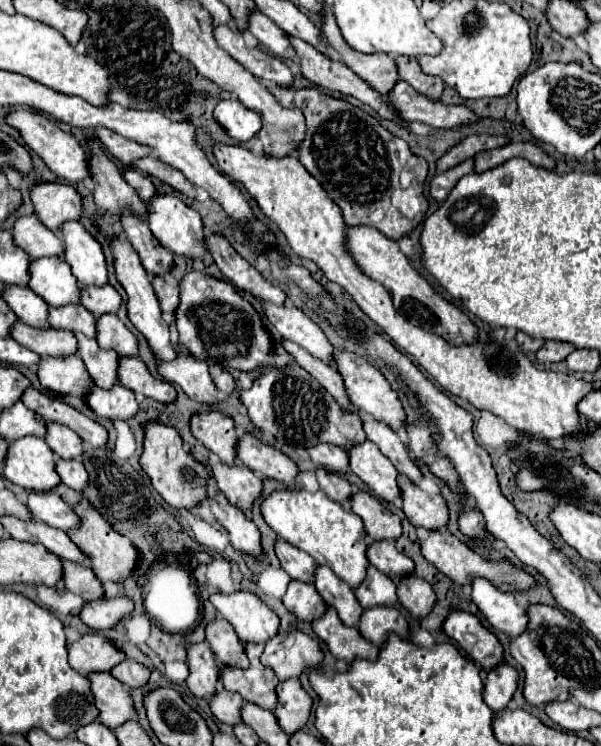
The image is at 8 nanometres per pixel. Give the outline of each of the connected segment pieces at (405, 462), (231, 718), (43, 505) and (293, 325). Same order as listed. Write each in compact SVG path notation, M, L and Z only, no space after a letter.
M364 416L364 432L366 432L366 438L370 442L374 442L382 450L382 454L392 460L392 464L396 466L396 470L400 474L408 476L416 484L422 482L424 476L422 476L416 460L410 456L408 448L404 446L404 442L398 438L398 434L392 428L374 420L372 416Z
M218 690L216 696L210 700L212 714L228 726L242 724L242 716L240 716L242 706L244 706L242 696L238 696L236 692L228 692L228 690Z
M30 492L26 506L30 508L32 516L36 516L36 520L42 520L52 528L60 528L60 530L68 532L68 530L80 526L80 518L76 516L74 508L68 506L56 494Z
M286 302L284 306L264 304L264 312L284 340L292 340L294 344L300 344L312 356L320 356L320 360L330 364L330 368L336 368L334 362L336 348L328 342L324 332L310 318L306 318L294 304L290 302Z

